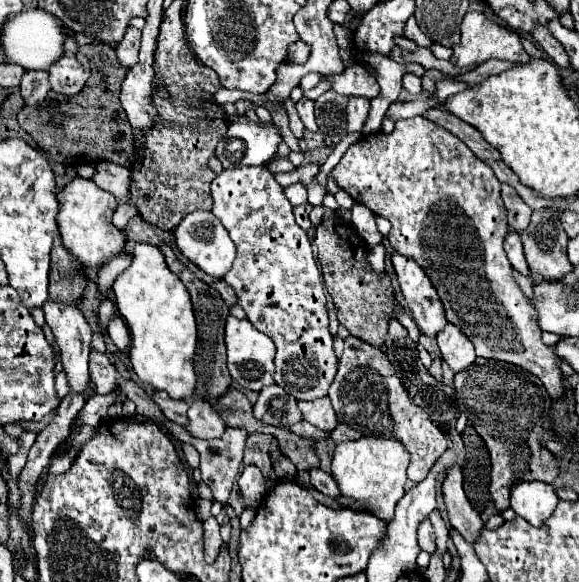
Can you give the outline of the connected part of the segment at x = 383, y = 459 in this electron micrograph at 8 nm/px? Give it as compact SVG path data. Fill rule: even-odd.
M360 437L358 441L336 445L332 455L332 477L338 483L340 495L358 501L366 507L366 511L384 521L390 521L394 517L398 499L404 495L408 463L410 455L402 443L384 437Z

